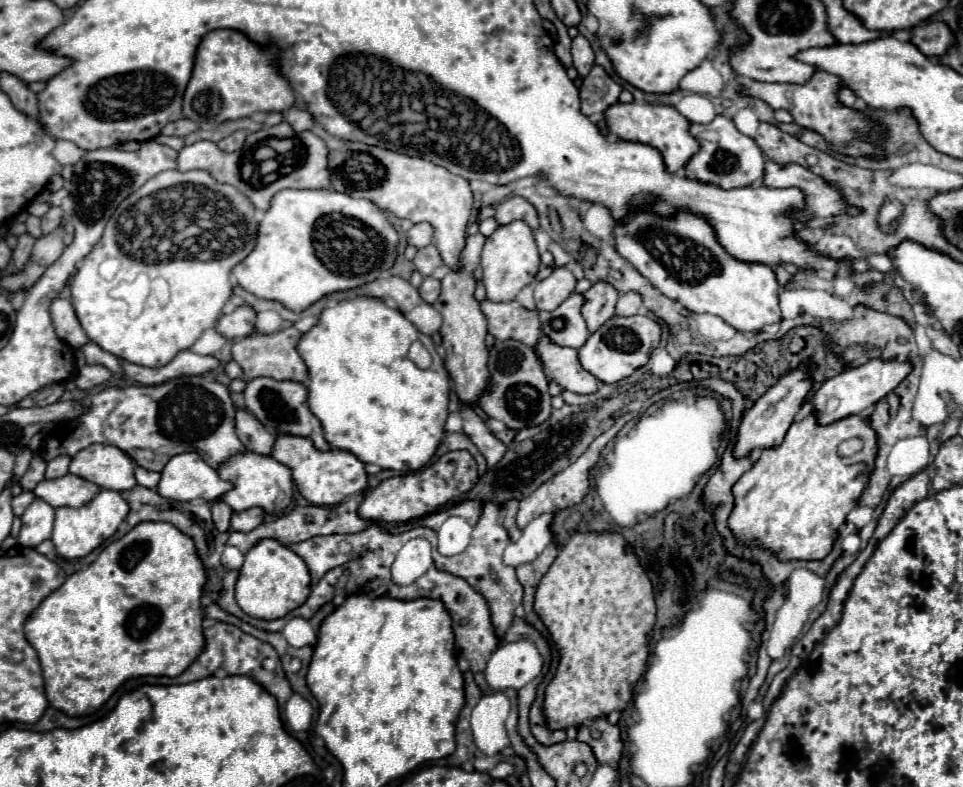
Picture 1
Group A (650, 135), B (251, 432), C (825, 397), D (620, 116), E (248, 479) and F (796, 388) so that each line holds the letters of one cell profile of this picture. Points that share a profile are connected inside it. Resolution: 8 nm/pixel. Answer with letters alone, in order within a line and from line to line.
A D
B
C
E
F

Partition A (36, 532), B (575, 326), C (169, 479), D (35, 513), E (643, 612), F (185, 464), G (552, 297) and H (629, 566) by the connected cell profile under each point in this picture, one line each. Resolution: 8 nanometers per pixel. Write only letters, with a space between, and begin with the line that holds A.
A D
B
C F
E H
G

